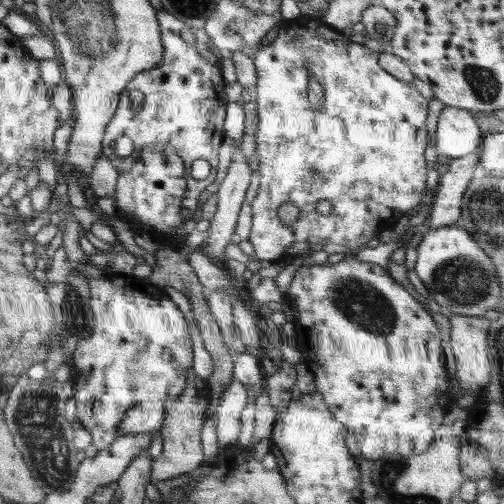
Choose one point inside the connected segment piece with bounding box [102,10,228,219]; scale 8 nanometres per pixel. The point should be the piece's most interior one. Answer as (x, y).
(184, 103)

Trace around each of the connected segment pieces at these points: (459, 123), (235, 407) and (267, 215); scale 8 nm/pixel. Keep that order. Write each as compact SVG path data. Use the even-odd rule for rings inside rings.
M445 106L433 138L438 154L453 159L474 152L483 134L475 120L471 111Z
M232 378L232 382L226 386L220 398L222 400L221 409L214 418L219 448L224 449L237 444L240 426L242 426L240 416L242 410L248 406L248 391L239 380Z
M299 16L294 18L292 22L286 22L286 28L284 32L279 33L278 37L264 46L252 59L255 65L257 73L257 85L254 87L254 99L256 100L256 108L258 108L258 123L256 126L255 137L255 152L258 154L258 174L260 174L260 186L258 187L258 193L254 197L251 206L251 233L250 244L254 247L254 256L252 257L257 262L263 264L266 262L277 263L280 260L286 259L288 248L292 244L298 244L298 242L307 242L310 236L316 236L321 242L334 242L346 246L348 250L357 249L360 251L362 248L366 248L378 234L378 232L387 232L389 229L396 225L398 220L405 214L408 214L410 210L414 210L425 195L426 188L426 174L428 174L427 162L425 159L426 143L428 142L427 128L425 126L429 100L424 98L413 82L407 83L398 80L392 74L384 71L378 65L379 52L369 50L367 46L363 44L363 41L358 38L348 39L342 34L341 31L330 28L328 25L322 22L322 19L313 19L311 16L304 17ZM311 80L320 83L322 89L324 89L324 104L318 110L312 110L308 102L308 83ZM319 200L329 200L332 204L330 213L328 215L322 215L316 211L316 204ZM282 204L294 204L300 213L293 224L286 225L280 221L278 217L278 208Z

